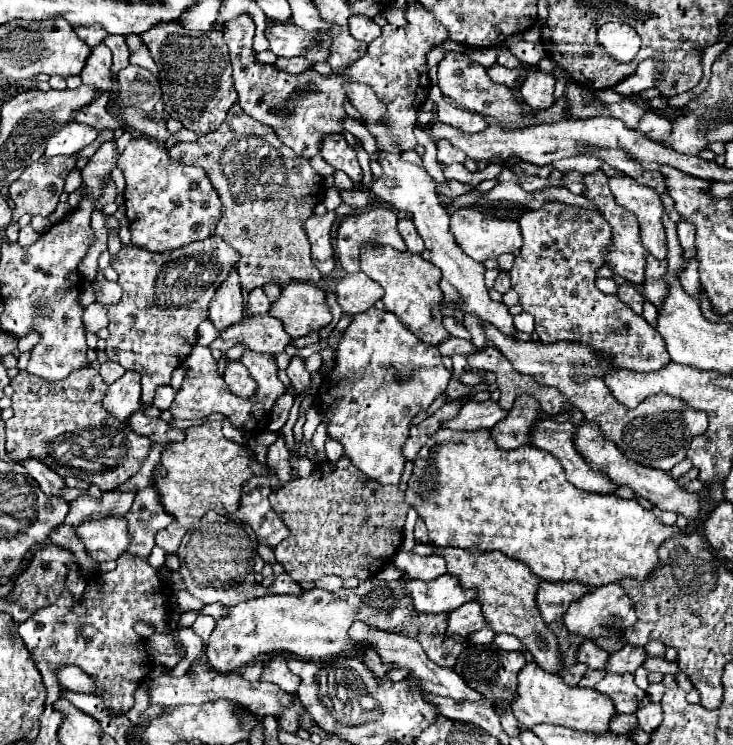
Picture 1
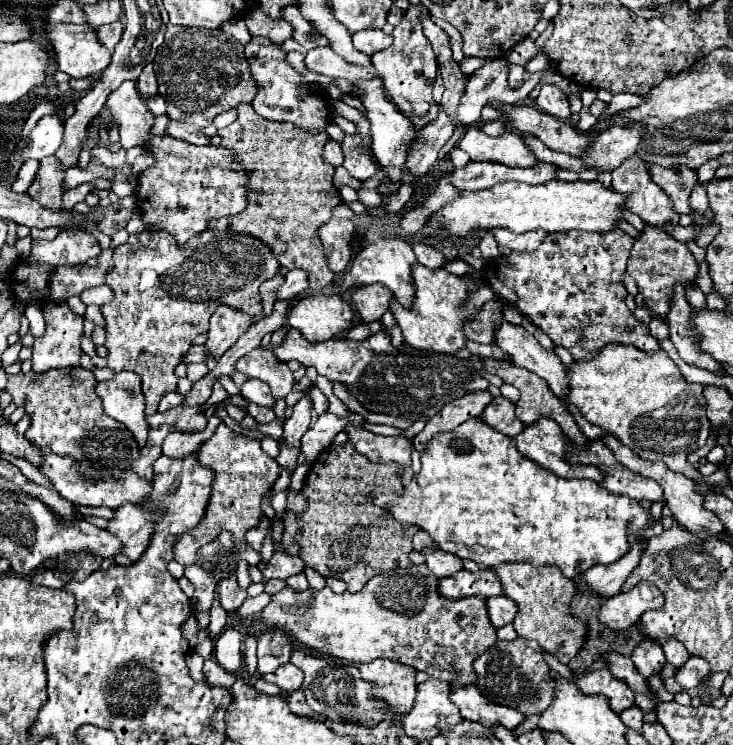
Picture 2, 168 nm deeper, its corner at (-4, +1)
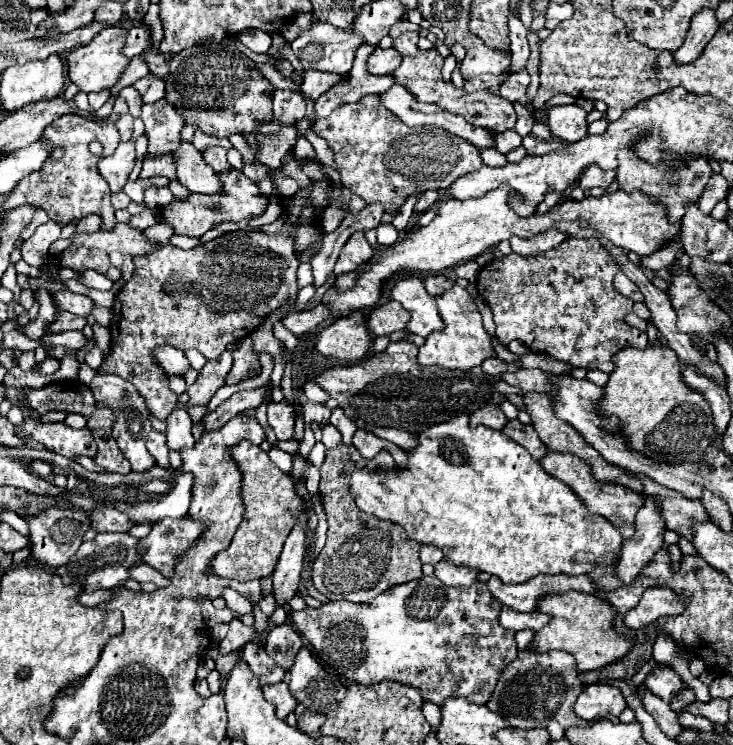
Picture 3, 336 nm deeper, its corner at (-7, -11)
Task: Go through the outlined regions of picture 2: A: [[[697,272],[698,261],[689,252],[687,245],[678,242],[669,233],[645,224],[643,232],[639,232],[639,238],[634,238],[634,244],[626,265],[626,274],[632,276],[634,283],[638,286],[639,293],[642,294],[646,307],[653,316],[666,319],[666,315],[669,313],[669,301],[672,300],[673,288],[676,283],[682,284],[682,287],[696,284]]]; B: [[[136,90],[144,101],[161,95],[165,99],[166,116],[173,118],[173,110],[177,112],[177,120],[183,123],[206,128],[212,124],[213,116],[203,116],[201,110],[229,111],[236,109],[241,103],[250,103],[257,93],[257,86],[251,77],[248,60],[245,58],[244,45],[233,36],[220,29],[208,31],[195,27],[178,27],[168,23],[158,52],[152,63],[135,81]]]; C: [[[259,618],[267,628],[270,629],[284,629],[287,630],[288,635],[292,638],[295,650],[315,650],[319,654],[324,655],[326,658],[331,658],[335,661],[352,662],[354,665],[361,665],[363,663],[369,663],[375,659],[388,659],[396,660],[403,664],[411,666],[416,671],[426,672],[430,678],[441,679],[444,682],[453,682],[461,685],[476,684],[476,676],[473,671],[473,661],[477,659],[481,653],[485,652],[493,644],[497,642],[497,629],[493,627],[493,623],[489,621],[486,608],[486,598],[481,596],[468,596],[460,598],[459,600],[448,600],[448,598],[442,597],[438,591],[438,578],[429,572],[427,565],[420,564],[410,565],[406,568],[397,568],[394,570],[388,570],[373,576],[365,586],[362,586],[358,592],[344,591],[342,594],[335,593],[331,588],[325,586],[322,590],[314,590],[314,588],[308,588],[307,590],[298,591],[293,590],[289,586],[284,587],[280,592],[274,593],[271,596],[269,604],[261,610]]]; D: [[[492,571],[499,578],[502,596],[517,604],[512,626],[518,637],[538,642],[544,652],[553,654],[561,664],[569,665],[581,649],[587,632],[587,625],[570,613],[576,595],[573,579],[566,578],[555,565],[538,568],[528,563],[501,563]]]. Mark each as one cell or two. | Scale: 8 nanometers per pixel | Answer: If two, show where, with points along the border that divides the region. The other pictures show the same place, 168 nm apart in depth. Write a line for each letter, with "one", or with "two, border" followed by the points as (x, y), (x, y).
A: one
B: two, border (152, 63), (155, 79), (158, 94)
C: one
D: one

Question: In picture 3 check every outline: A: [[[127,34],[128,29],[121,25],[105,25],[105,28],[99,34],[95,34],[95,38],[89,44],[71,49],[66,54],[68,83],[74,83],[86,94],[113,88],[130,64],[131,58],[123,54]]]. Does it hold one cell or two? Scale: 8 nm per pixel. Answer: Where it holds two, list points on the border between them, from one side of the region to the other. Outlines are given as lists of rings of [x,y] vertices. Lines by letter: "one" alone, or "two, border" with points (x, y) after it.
A: one

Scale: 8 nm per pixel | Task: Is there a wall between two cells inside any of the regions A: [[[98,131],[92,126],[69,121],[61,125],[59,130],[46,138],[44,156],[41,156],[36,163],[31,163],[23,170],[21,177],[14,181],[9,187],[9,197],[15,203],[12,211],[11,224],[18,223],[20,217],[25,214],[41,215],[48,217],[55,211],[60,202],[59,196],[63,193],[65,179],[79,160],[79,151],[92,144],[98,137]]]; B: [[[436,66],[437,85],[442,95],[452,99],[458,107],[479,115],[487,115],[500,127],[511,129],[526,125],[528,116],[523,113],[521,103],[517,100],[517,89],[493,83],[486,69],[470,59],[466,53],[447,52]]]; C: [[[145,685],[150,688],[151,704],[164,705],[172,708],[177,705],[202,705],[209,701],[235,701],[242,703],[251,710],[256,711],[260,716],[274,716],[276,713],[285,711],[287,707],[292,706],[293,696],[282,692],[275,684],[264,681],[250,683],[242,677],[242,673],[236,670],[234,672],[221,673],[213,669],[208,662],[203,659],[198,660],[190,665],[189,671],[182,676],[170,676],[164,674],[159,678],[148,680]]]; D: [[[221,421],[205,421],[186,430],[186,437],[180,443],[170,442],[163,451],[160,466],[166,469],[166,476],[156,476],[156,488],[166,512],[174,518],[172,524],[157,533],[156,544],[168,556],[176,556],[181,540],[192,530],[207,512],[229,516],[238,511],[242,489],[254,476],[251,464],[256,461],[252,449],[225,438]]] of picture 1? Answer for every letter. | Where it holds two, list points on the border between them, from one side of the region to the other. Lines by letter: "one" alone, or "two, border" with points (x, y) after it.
A: two, border (77, 152), (60, 154), (43, 156)
B: one
C: one
D: one

